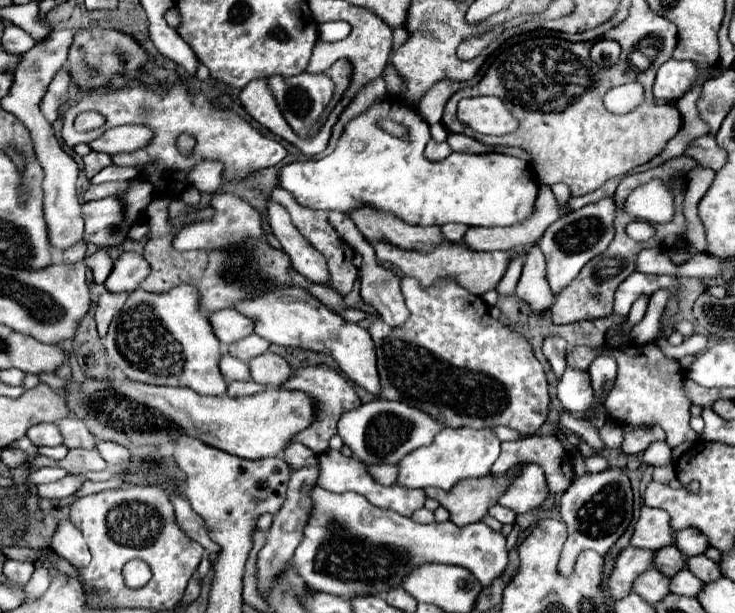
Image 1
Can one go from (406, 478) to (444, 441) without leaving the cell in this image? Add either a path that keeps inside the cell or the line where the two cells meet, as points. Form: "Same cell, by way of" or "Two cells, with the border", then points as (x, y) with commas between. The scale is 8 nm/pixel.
Same cell, by way of (425, 461)

